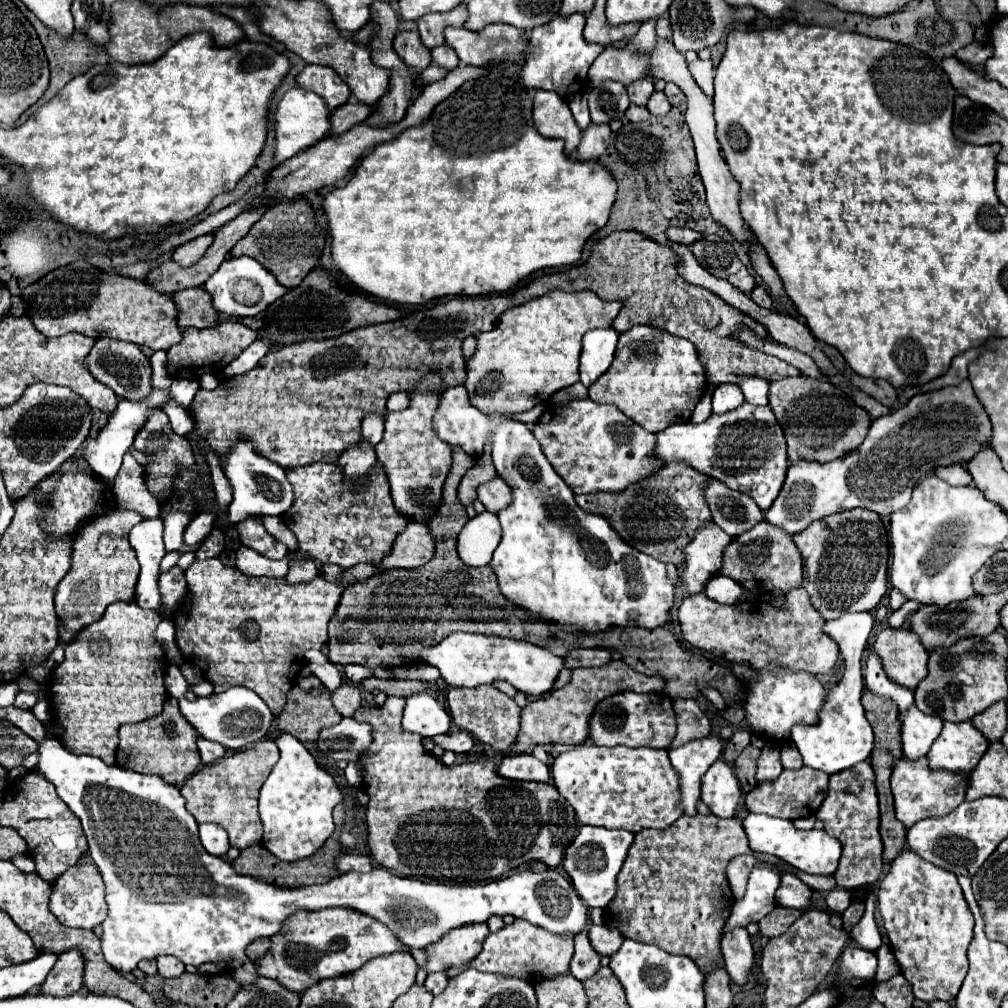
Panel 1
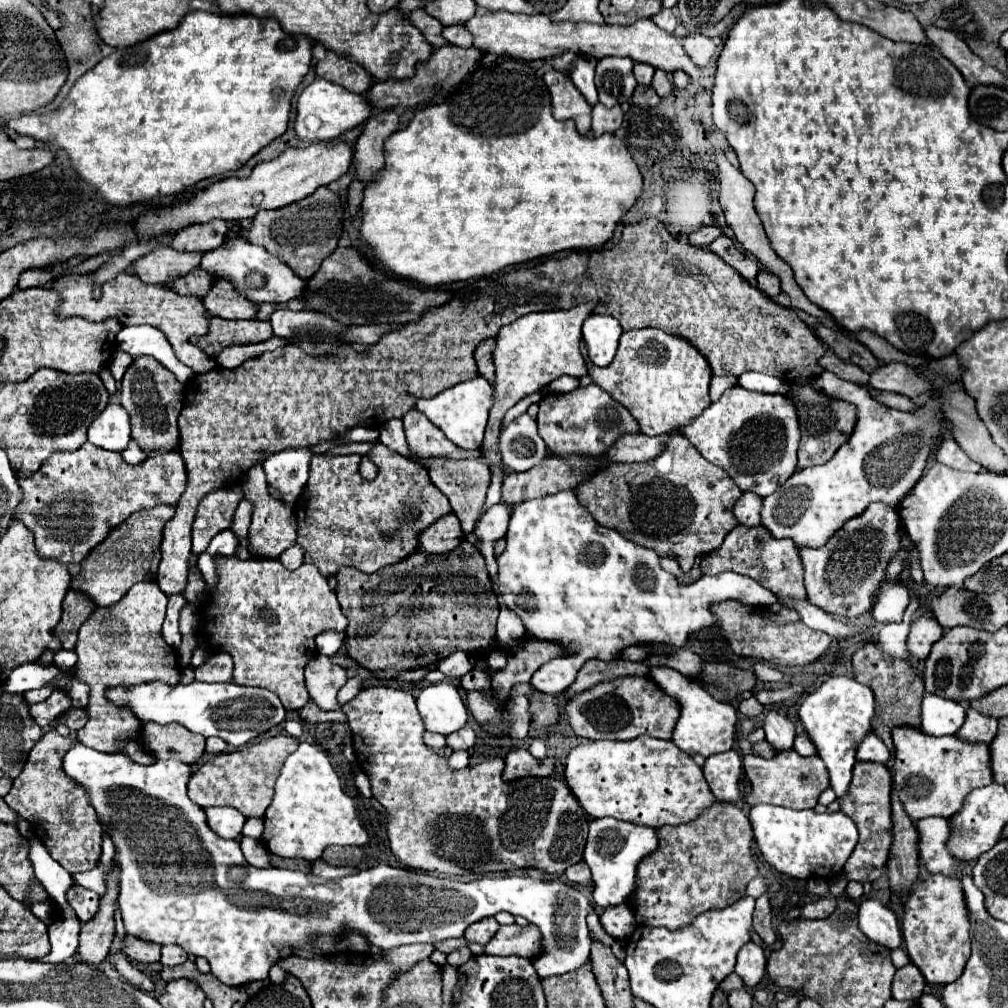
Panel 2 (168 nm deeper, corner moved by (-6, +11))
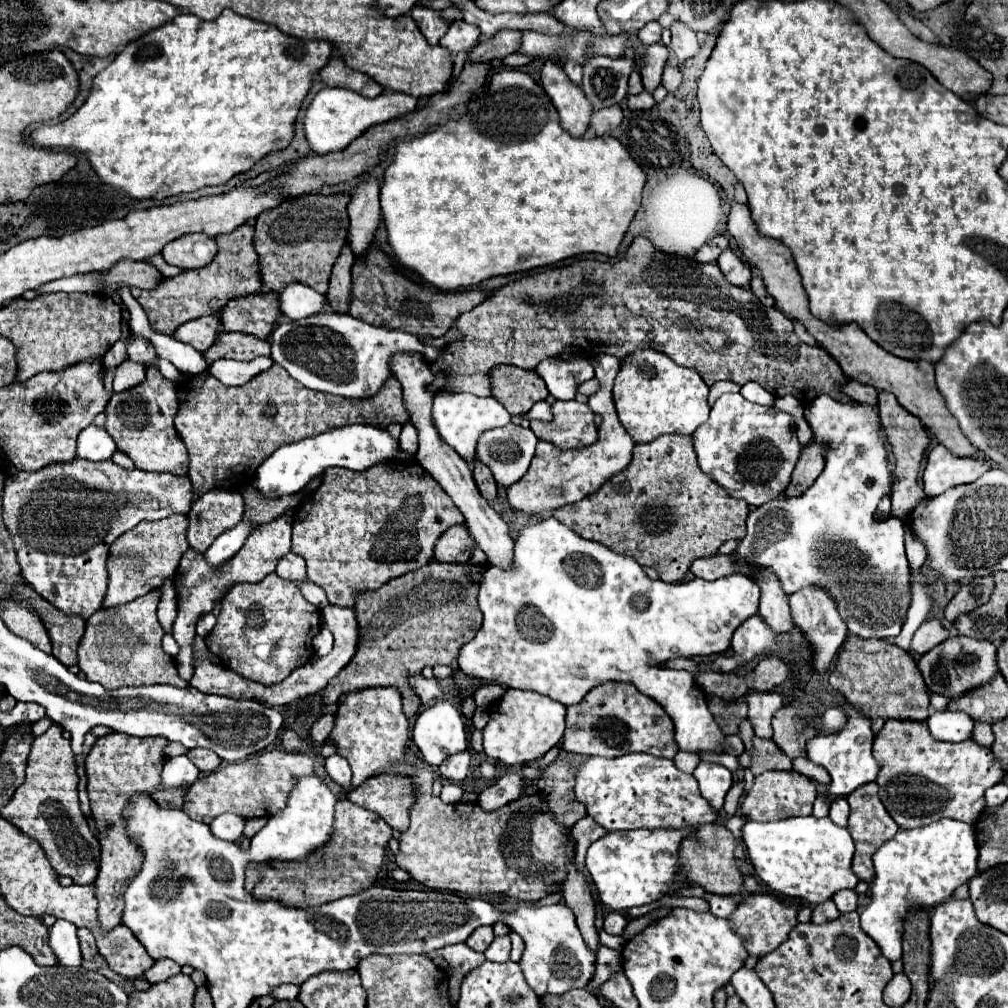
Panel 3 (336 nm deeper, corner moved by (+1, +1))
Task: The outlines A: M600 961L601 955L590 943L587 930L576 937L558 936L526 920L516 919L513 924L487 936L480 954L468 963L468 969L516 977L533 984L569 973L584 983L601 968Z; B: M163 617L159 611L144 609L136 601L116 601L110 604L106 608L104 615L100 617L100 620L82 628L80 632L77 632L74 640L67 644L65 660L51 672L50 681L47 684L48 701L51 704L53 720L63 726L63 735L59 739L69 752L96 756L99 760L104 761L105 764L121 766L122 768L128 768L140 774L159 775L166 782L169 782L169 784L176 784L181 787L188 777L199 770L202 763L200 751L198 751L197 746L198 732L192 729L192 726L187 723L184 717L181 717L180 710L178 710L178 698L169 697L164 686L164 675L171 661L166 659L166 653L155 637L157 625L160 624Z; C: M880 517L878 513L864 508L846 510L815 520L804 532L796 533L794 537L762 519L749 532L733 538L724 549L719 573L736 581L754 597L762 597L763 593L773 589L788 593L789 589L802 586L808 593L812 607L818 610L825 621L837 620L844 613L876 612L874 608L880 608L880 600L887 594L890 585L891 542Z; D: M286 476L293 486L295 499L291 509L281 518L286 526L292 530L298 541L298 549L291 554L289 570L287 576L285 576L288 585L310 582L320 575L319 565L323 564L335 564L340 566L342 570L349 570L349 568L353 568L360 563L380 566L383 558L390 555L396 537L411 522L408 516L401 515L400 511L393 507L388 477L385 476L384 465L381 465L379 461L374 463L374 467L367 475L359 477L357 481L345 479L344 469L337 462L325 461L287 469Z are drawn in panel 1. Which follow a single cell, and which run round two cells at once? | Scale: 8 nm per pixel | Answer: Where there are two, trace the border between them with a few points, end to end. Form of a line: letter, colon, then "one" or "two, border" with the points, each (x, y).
A: two, border (573, 937), (573, 953), (568, 965), (569, 972)
B: two, border (169, 697), (158, 715), (135, 723), (124, 723), (118, 729), (115, 764)
C: two, border (793, 537), (793, 542), (801, 557), (801, 585)
D: two, border (291, 560), (314, 560), (319, 564)

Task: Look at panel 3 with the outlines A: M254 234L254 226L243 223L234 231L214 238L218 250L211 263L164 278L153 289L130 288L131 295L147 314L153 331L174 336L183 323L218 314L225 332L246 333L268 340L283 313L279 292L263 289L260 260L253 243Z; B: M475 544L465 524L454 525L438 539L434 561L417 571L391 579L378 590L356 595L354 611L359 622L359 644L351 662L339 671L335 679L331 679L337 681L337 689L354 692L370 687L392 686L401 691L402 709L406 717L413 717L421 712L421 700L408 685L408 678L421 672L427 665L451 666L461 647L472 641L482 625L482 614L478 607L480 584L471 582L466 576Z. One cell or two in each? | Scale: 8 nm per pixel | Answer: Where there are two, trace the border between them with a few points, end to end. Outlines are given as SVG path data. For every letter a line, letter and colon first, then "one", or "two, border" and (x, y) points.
A: two, border (263, 290), (255, 294), (232, 298), (217, 313)
B: two, border (434, 560), (451, 562), (468, 563)

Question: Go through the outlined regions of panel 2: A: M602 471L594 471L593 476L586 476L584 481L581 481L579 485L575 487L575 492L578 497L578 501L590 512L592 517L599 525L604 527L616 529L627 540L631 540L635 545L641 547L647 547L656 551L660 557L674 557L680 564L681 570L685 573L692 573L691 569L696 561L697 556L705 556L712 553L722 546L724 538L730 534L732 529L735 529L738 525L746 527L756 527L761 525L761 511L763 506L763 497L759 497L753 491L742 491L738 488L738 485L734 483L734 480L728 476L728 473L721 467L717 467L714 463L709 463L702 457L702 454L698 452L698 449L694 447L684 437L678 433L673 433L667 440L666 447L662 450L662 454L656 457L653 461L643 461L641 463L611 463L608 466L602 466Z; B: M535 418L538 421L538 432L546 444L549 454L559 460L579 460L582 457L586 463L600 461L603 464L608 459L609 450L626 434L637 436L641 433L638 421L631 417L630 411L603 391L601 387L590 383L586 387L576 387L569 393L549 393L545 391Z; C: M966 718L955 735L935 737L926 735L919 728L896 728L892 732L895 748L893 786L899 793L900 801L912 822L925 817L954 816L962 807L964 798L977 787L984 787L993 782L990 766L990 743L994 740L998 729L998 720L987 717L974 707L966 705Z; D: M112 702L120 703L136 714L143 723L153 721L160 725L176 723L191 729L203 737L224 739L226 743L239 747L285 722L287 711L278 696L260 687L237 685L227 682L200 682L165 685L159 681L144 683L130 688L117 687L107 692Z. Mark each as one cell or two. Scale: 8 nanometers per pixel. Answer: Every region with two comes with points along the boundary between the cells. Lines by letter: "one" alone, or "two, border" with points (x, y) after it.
A: two, border (743, 491), (732, 506), (732, 515), (739, 524)
B: one
C: two, border (954, 736), (971, 743), (982, 743), (988, 746)
D: one

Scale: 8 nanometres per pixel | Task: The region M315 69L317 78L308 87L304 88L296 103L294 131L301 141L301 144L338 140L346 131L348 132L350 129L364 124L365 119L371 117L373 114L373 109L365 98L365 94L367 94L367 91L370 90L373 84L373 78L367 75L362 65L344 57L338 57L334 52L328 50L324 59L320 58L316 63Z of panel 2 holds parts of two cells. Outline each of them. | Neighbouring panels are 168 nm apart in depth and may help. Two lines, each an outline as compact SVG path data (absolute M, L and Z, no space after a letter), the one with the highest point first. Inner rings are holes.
M327 51L324 59L316 63L317 78L337 83L351 93L367 94L373 84L373 78L367 75L362 65L344 57L338 57L332 51Z
M315 78L304 91L300 93L296 103L296 121L294 122L294 131L301 141L301 144L315 143L315 142L328 142L338 140L342 134L350 129L364 124L367 117L371 117L373 109L366 101L365 94L351 93L337 83L332 83L326 79Z

